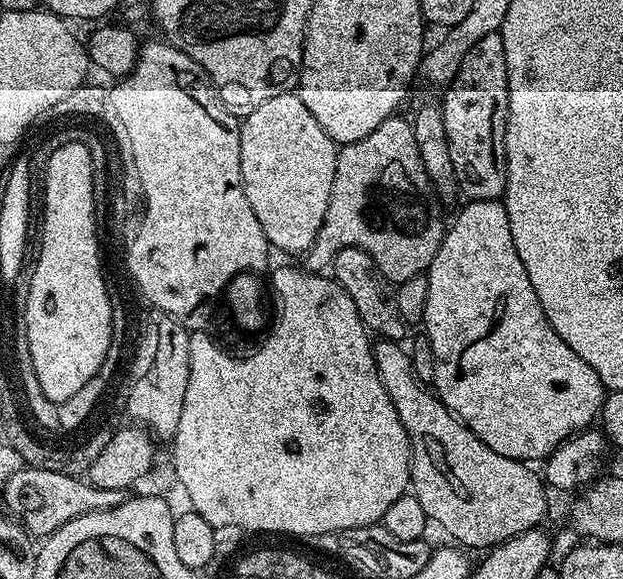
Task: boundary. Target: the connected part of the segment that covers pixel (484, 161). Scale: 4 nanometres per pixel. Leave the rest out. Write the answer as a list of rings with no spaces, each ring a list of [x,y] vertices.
[[[500,33],[483,35],[483,39],[471,47],[467,59],[463,59],[455,79],[444,93],[445,101],[440,102],[441,114],[447,127],[447,143],[451,147],[451,163],[455,163],[460,192],[470,201],[504,198],[507,187],[505,132],[509,122],[509,84]]]

